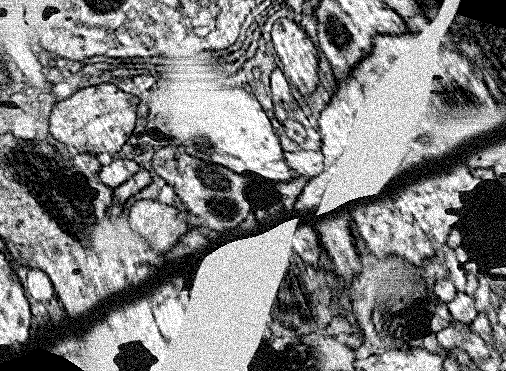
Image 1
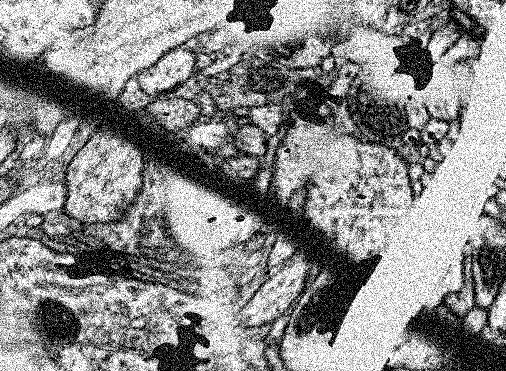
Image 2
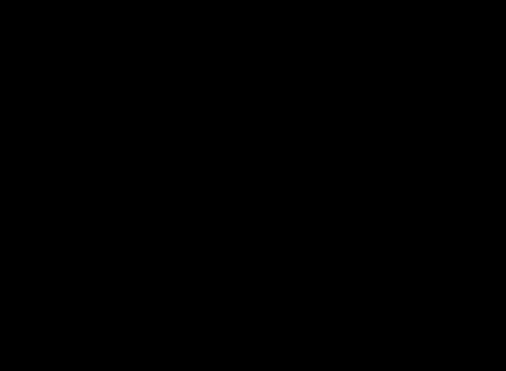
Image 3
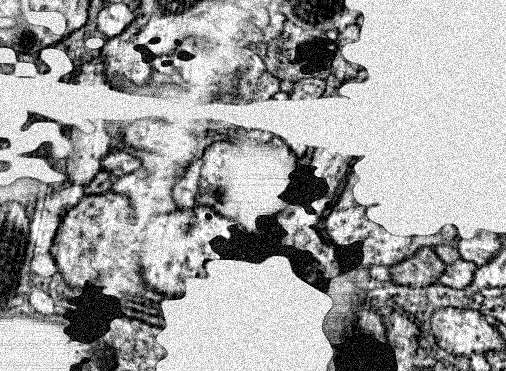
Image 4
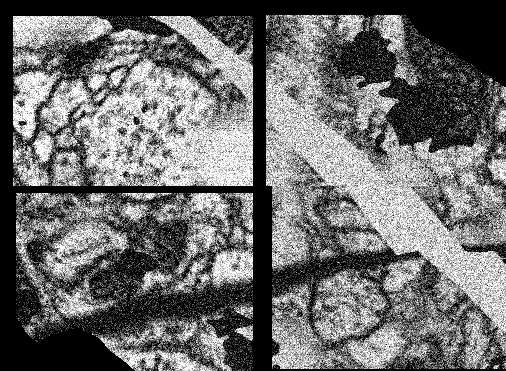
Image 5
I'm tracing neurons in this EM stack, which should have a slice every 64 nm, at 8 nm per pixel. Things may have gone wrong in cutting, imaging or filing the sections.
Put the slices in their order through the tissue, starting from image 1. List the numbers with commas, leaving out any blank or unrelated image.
1, 2, 5, 4

